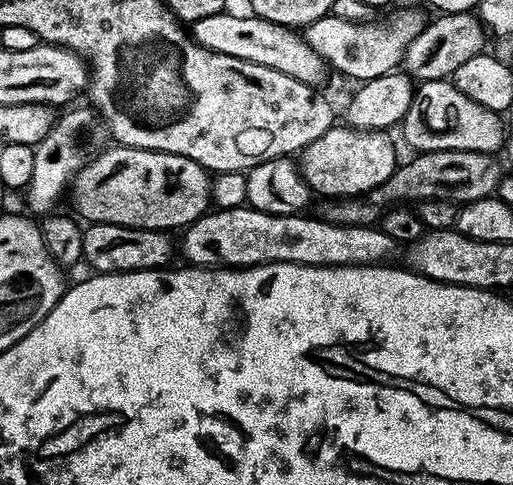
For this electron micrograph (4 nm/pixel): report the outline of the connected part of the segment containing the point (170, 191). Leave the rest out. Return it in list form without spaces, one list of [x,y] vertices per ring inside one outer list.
[[[111,146],[101,156],[87,161],[76,173],[70,184],[72,204],[77,217],[85,216],[85,221],[94,224],[117,224],[127,228],[154,228],[157,230],[187,229],[199,220],[210,208],[210,178],[198,162],[185,156],[169,152],[155,152],[145,148],[125,148]]]

